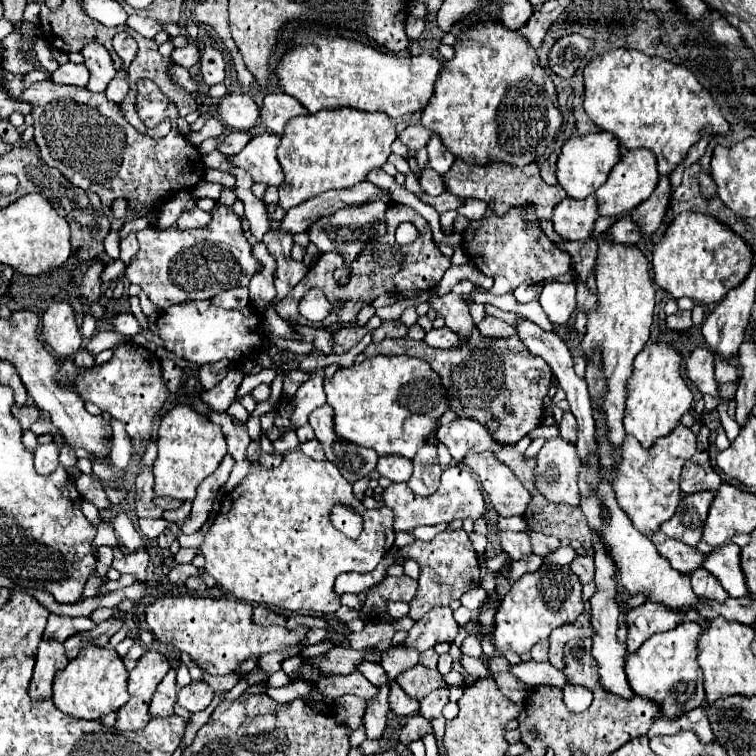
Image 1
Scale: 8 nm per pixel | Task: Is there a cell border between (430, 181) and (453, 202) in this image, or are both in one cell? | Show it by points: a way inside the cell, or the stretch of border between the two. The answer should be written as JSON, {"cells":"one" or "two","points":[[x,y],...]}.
{"cells":"two","points":[[422,192],[425,192],[429,195],[437,196],[441,195],[441,193],[444,193],[446,190]]}

